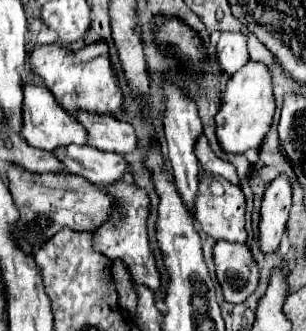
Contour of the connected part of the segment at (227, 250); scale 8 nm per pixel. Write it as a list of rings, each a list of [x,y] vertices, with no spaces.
[[[217,241],[213,261],[223,295],[231,303],[245,301],[259,283],[259,271],[247,245]]]

